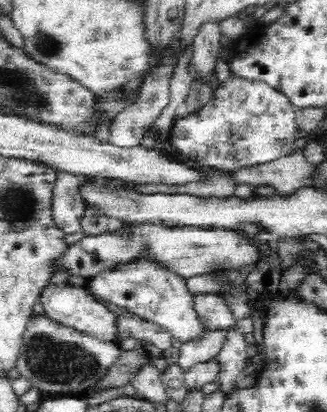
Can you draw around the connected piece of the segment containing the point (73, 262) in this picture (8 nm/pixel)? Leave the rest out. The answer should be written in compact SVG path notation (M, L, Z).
M144 224L132 226L121 232L108 232L95 236L86 236L68 246L65 254L58 259L57 269L65 267L69 275L87 279L98 275L106 267L126 263L134 257L147 253L152 259L161 261L170 271L184 279L195 275L204 275L220 270L243 270L256 268L260 259L260 246L250 243L250 239L240 234L240 230L212 227L164 227L163 225Z

